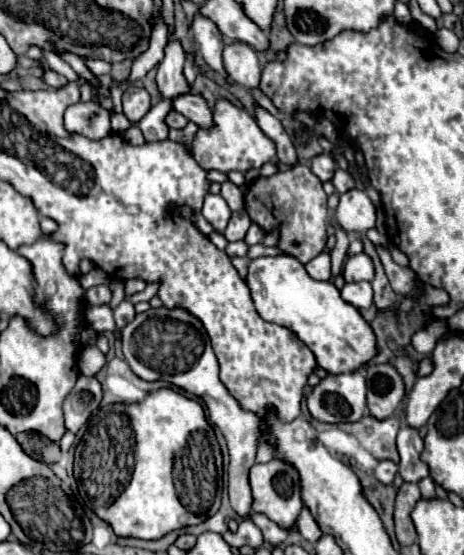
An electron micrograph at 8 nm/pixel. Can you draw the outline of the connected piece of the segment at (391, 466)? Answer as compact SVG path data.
M379 461L379 465L375 467L375 477L385 485L393 483L395 475L397 475L397 465L393 461Z

